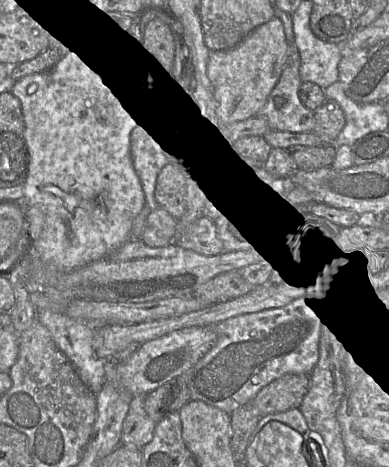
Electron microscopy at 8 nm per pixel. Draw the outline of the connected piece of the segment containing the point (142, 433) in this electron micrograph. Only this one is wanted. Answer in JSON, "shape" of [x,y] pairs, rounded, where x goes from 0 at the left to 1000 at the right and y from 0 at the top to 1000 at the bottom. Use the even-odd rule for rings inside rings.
{"shape":[[[344,848],[316,910],[311,951],[365,961],[396,934],[404,906],[375,884],[373,848]]]}

